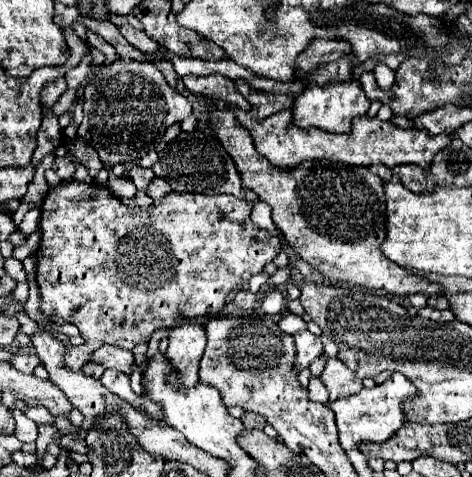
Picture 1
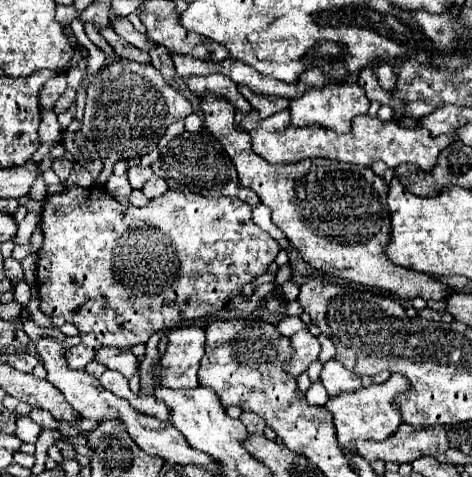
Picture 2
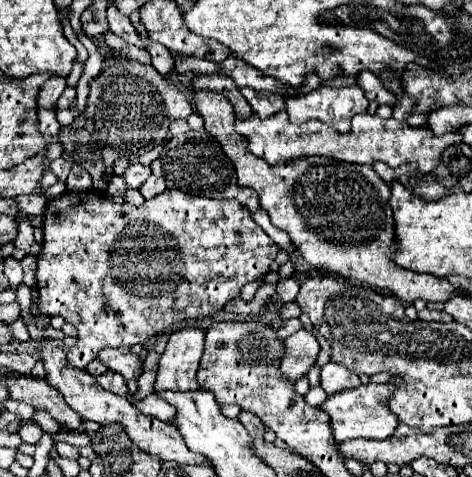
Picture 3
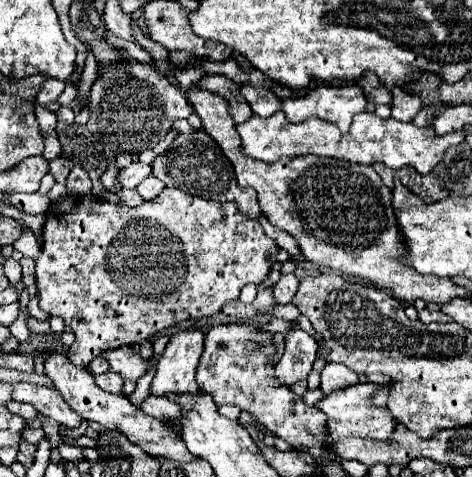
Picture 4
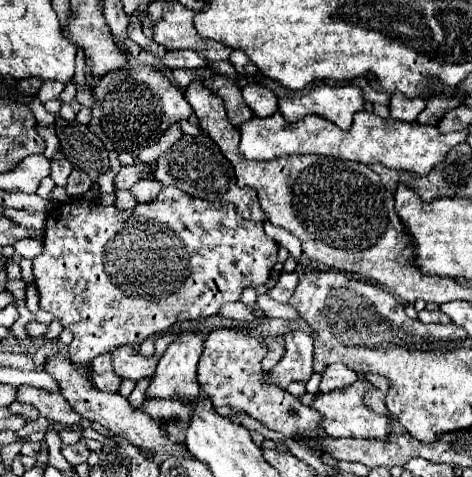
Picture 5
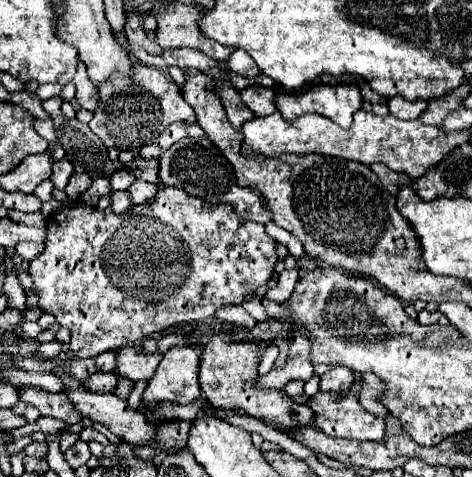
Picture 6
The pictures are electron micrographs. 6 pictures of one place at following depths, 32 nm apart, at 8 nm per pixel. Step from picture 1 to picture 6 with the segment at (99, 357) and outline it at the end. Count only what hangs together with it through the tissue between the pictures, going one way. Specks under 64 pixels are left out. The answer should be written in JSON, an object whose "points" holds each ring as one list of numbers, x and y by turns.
{"points":[[120,348,116,350,116,368,114,372,120,378,128,378,128,380,150,380,158,362,160,362,162,354,142,354,136,348]]}

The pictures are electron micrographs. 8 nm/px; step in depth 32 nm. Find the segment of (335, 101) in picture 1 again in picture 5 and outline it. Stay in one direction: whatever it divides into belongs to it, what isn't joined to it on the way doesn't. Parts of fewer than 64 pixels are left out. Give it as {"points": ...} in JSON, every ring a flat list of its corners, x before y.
{"points":[[316,84,300,96,280,98,280,112,288,122,298,122,308,114,314,114,338,124,342,130,348,130,352,116,364,110,364,104,366,102,358,86]]}

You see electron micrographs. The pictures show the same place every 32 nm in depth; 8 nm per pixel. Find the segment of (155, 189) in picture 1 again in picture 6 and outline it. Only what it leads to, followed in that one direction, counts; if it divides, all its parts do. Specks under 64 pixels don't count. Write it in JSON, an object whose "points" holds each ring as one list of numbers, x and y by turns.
{"points":[[136,180,130,188,128,188,128,194,132,198,134,204,144,204,148,200,152,200,158,192,158,184,150,184,150,182,144,182,144,180]]}

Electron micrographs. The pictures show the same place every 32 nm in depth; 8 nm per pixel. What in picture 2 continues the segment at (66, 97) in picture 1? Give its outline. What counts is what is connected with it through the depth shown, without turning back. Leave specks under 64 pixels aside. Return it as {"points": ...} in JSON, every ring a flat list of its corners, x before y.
{"points":[[66,88,66,92,58,98,58,102,56,102,56,106,54,106,54,112,56,114,62,114,62,112,66,112,72,104,74,104,74,100,76,100,76,90,72,90,72,88]]}

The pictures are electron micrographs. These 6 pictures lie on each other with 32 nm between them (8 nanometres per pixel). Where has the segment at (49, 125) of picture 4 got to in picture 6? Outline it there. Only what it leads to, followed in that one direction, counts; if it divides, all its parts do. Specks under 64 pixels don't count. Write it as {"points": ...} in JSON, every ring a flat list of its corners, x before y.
{"points":[[16,92,16,94,8,94,8,98,12,98,10,102,22,104,22,108,26,108,34,118,38,120,50,120,50,114,42,108,42,102,36,94,32,92]]}

